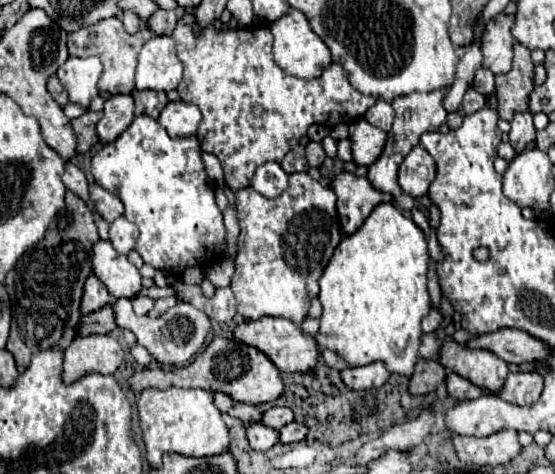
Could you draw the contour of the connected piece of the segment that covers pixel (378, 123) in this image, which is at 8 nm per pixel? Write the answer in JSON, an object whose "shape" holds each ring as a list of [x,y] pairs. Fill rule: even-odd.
{"shape":[[[378,101],[374,107],[370,107],[370,111],[366,111],[366,121],[382,131],[390,131],[392,123],[394,123],[394,109],[388,101]]]}

